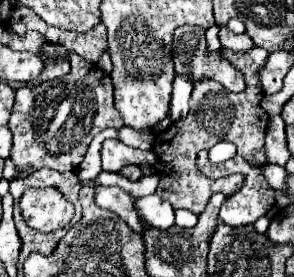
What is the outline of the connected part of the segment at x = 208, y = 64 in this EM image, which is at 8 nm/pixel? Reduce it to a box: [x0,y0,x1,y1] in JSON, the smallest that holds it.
[174,26,246,92]

